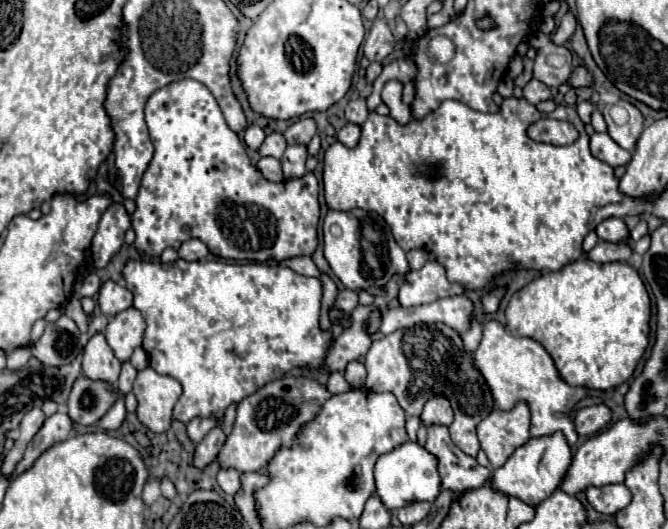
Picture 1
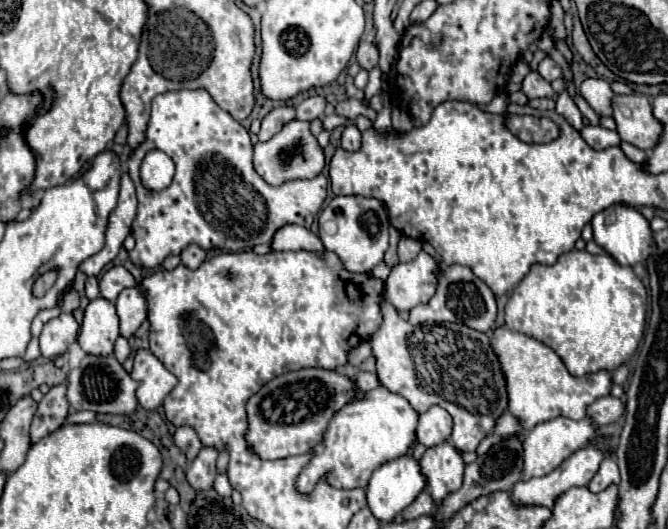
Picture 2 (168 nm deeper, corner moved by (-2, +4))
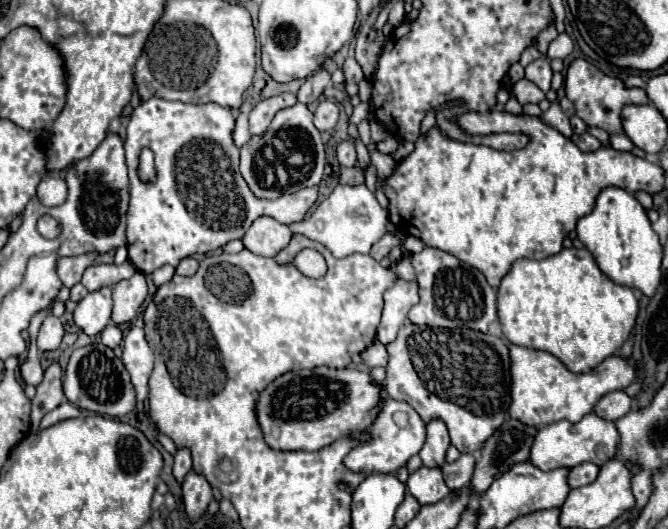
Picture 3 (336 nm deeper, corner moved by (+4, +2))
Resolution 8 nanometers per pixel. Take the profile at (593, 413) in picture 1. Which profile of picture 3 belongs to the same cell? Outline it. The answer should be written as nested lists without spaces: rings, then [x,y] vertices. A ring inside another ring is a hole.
[[[620,390],[602,396],[594,406],[594,414],[610,422],[616,422],[618,418],[626,416],[630,410],[632,410],[632,398]]]

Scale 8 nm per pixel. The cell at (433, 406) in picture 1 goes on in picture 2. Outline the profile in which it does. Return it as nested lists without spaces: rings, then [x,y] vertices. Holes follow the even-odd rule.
[[[432,406],[424,414],[420,414],[418,442],[424,444],[426,448],[446,442],[450,434],[452,434],[452,416],[440,406]]]

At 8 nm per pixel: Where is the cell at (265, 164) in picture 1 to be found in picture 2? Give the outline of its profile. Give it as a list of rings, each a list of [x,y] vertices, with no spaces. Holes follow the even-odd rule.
[[[290,120],[284,128],[272,136],[268,142],[254,144],[254,170],[270,186],[280,186],[288,180],[316,178],[324,170],[324,150],[320,148],[316,136],[310,132],[310,122]]]

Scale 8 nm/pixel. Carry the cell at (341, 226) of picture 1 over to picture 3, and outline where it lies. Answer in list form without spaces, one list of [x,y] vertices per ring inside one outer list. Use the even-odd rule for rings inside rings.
[[[338,184],[334,192],[316,208],[316,212],[310,218],[292,224],[290,228],[296,234],[302,234],[310,240],[324,244],[336,258],[344,258],[350,254],[370,254],[372,244],[384,236],[386,222],[388,222],[388,212],[380,208],[378,200],[364,184],[354,188]]]

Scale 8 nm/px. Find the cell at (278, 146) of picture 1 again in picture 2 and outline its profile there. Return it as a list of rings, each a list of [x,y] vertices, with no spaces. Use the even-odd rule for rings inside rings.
[[[278,106],[274,110],[270,110],[264,118],[262,118],[262,128],[258,132],[258,140],[266,142],[270,140],[274,134],[278,134],[278,130],[282,130],[282,126],[296,116],[294,106]]]

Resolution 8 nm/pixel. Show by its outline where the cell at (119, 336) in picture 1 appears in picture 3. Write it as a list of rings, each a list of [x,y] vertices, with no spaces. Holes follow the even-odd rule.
[[[136,272],[128,280],[120,280],[112,288],[112,300],[114,300],[112,322],[118,324],[118,326],[128,324],[136,316],[136,312],[142,306],[146,294],[148,294],[146,276],[142,272]]]

